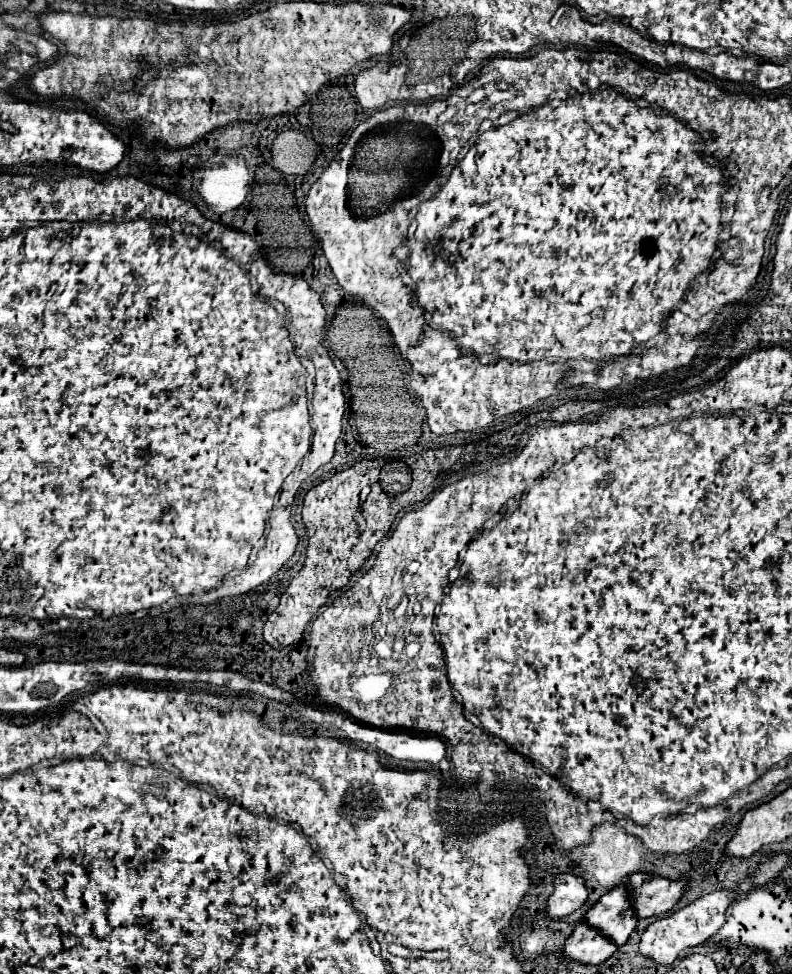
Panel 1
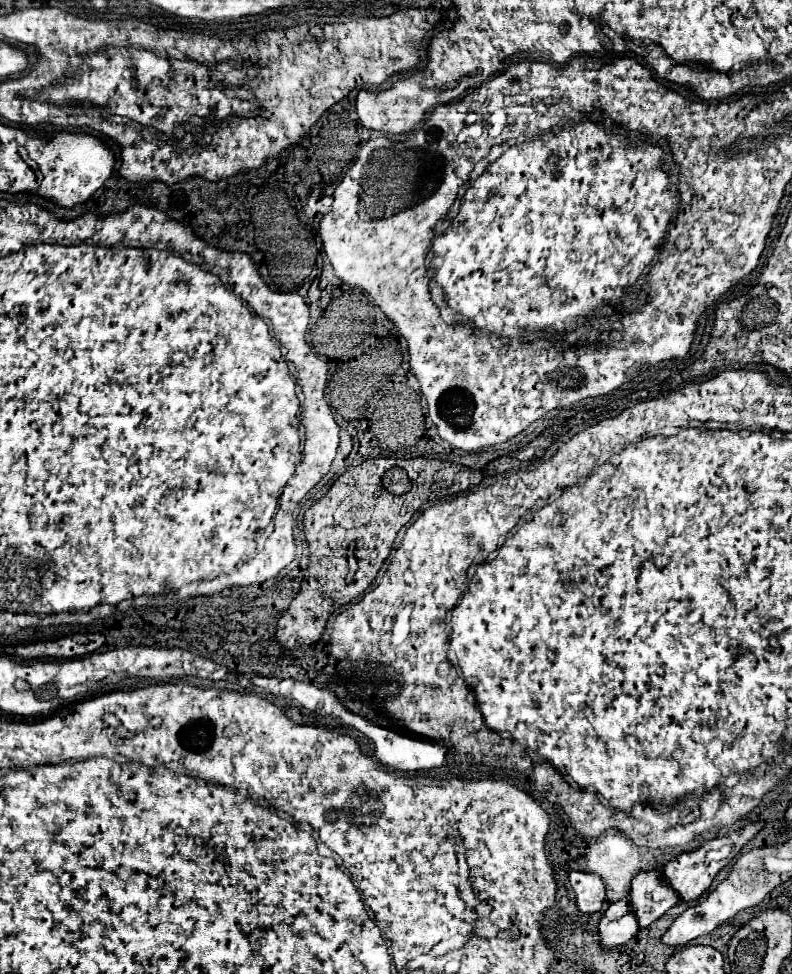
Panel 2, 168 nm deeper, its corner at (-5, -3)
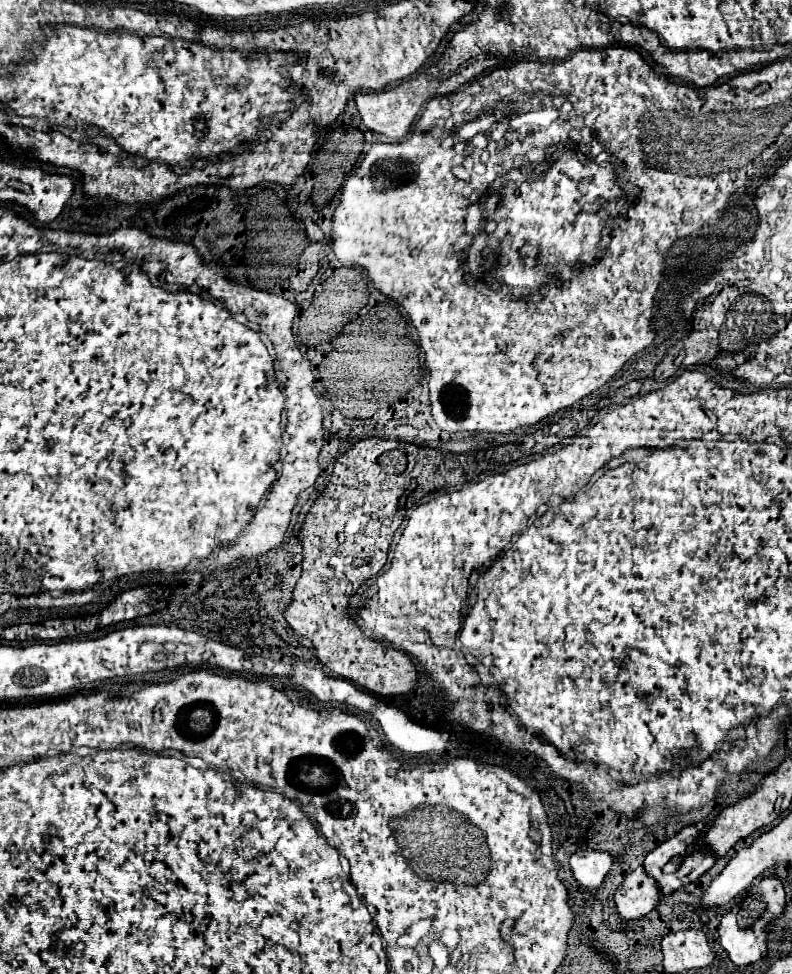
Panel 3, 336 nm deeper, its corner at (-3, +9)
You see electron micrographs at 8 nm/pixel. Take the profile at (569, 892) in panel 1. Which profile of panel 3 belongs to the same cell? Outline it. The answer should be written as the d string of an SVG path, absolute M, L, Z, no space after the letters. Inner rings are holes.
M585 850L585 852L575 852L571 856L571 872L585 890L597 890L605 874L609 872L611 864L613 858L607 852Z

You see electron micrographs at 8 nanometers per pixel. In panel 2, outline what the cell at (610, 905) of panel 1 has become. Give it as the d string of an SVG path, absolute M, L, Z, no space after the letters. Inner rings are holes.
M661 870L641 872L631 884L631 904L641 928L659 920L671 906L679 904L675 890L663 880Z

